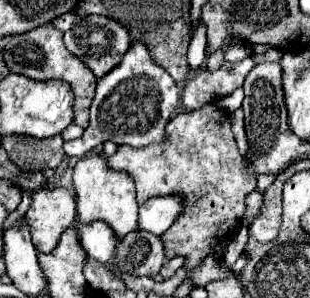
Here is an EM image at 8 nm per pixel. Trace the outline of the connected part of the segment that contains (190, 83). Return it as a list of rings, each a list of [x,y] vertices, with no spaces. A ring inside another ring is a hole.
[[[253,58],[241,62],[225,62],[219,70],[209,72],[207,68],[199,70],[193,78],[185,82],[181,102],[187,110],[199,110],[209,102],[229,96],[233,90],[243,86],[245,76],[255,66]]]

